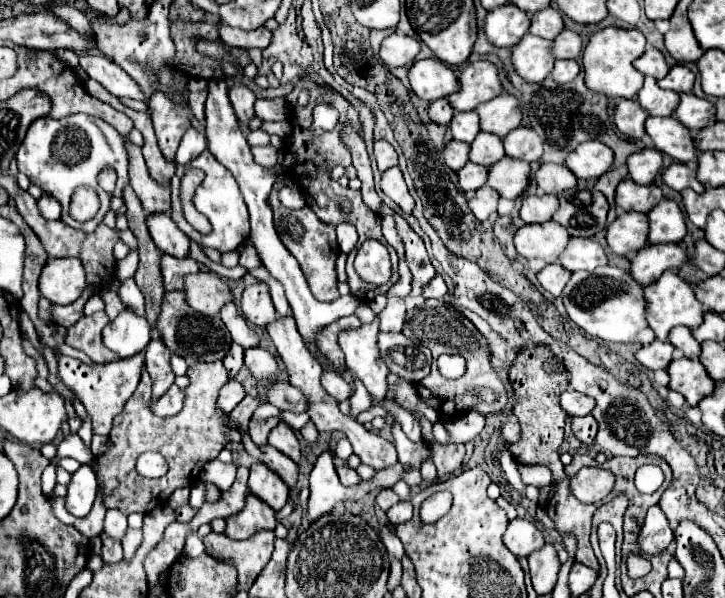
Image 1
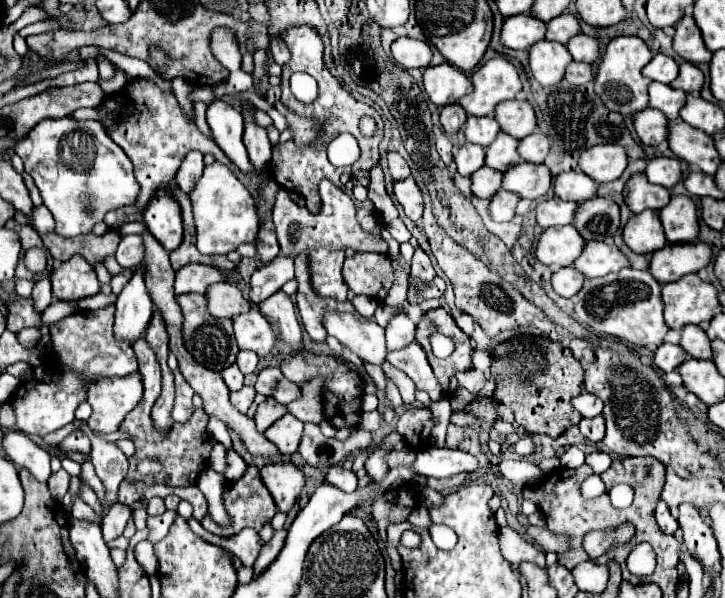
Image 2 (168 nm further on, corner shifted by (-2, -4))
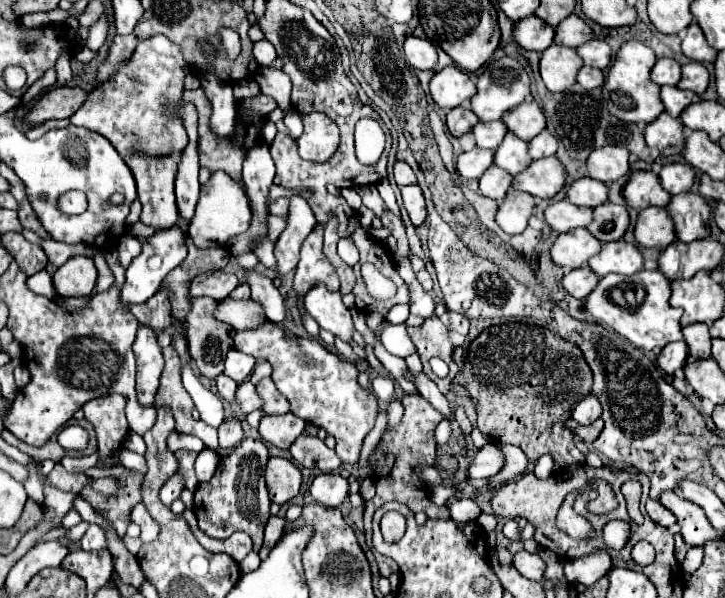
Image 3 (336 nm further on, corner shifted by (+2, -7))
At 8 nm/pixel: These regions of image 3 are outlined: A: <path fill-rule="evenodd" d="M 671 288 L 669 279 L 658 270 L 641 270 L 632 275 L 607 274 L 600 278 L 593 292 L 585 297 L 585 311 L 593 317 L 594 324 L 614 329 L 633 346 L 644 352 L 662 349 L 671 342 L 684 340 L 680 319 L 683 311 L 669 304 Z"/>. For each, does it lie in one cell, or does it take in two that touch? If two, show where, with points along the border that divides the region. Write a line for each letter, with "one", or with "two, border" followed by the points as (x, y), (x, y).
A: one

